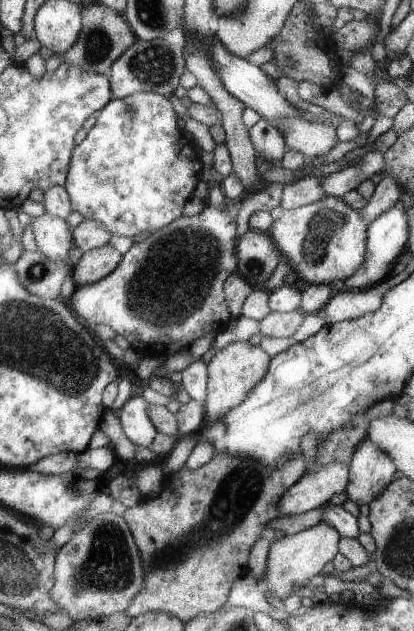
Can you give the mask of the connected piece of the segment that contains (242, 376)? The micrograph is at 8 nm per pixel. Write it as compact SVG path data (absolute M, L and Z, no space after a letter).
M233 341L216 351L207 364L209 368L208 396L204 401L207 414L206 424L218 422L236 405L247 399L248 393L268 374L273 357L261 344L252 345L248 341Z

